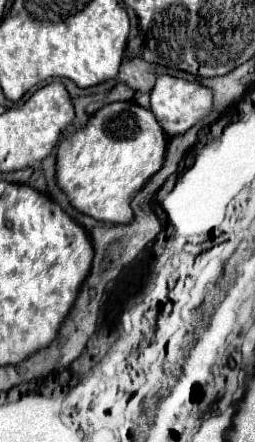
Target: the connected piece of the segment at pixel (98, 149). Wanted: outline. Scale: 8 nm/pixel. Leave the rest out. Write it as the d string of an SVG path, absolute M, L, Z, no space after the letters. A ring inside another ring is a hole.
M136 101L104 105L86 125L58 143L56 183L80 213L104 223L128 223L132 221L130 201L164 163L166 143L156 117Z

